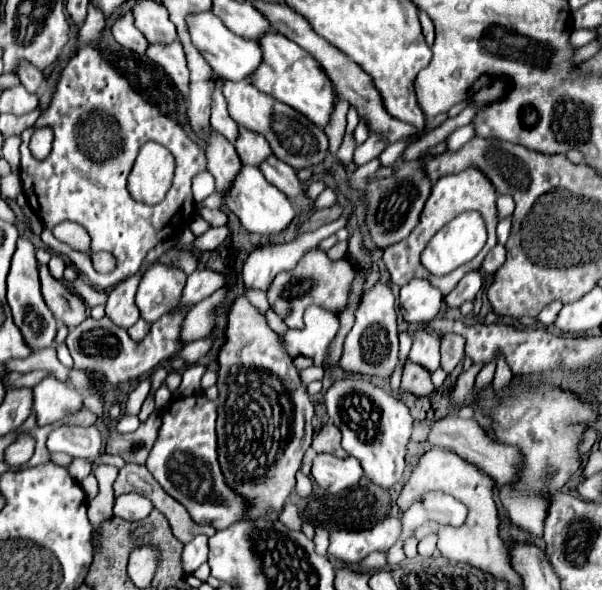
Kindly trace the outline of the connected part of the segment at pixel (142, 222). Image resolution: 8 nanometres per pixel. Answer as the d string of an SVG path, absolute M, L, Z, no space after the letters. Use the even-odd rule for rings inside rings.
M84 46L70 58L56 82L48 110L42 112L42 116L36 120L36 126L24 130L20 138L22 190L34 214L46 226L44 234L40 236L42 242L52 252L68 256L70 264L82 272L92 286L98 286L98 290L110 290L122 280L134 276L144 260L144 254L164 240L162 230L172 224L178 212L184 212L184 206L188 208L190 204L194 212L190 188L194 174L208 168L208 172L216 178L216 190L228 190L232 178L242 166L234 144L220 138L216 130L212 130L212 138L206 142L204 156L204 150L190 140L174 120L164 116L154 104L146 102L138 92L132 90L128 80L100 56L96 46ZM40 126L54 128L54 146L50 158L42 162L34 160L28 150L30 136ZM146 142L162 144L176 160L172 186L166 198L154 206L136 202L128 192L128 176L140 148ZM64 220L78 222L86 228L92 238L92 252L110 252L114 256L116 268L110 274L96 272L86 254L76 252L68 244L54 238L52 228Z

